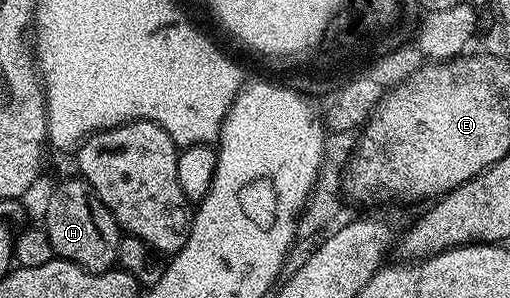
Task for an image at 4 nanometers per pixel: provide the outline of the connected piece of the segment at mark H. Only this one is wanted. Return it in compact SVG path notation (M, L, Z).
M65 179L50 193L45 203L43 230L49 238L50 252L56 258L71 261L88 271L114 270L123 232L111 209L99 201L87 180Z

